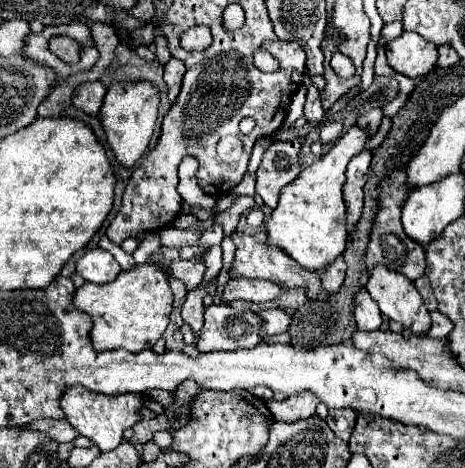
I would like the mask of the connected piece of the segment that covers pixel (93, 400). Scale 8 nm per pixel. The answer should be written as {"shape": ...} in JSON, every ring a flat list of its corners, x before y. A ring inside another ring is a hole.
{"shape":[[74,385,74,387,66,389,66,393,60,397,60,405,62,405,66,419,80,431,80,435,92,439,100,451,110,451,120,445,122,433,128,427,132,427,136,421,140,421,136,411,142,407,142,397,144,395,94,393,82,385]]}

